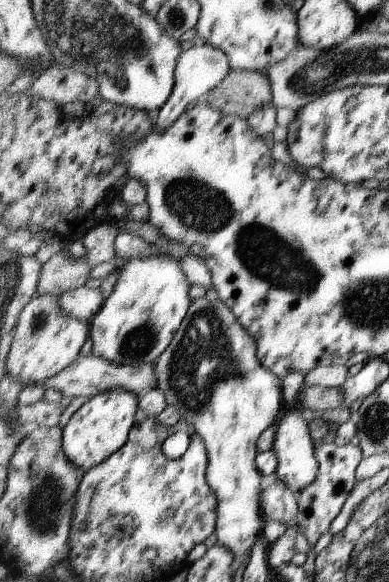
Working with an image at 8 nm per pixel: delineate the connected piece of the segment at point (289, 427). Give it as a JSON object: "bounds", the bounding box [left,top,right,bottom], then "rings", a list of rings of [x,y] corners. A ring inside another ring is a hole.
{"bounds":[272,408,318,494],"rings":[[[297,408],[286,410],[282,418],[276,423],[278,425],[275,441],[272,450],[276,453],[277,480],[284,483],[295,494],[305,489],[309,484],[314,482],[318,474],[318,462],[314,458],[314,446],[312,446],[312,438],[308,434],[308,425],[304,422],[304,418],[300,416],[300,412],[296,412]]]}

